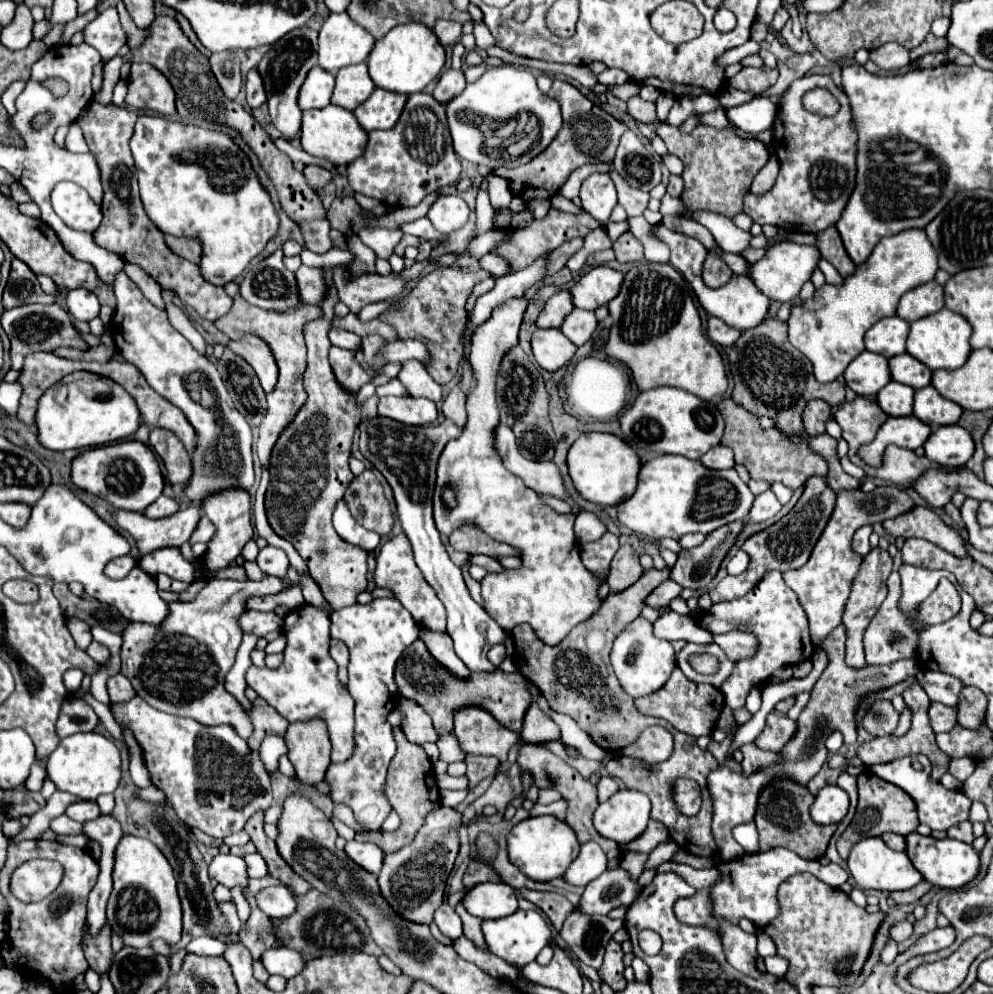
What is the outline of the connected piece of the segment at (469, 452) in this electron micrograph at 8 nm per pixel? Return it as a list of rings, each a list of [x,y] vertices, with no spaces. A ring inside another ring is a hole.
[[[526,296],[508,298],[502,306],[494,308],[490,318],[478,326],[478,330],[474,330],[470,366],[476,386],[470,388],[470,394],[466,396],[468,418],[462,436],[448,442],[438,460],[438,478],[432,496],[433,518],[442,534],[452,534],[456,528],[472,524],[472,520],[484,520],[484,524],[472,526],[478,526],[490,538],[494,528],[496,542],[520,550],[522,568],[486,574],[480,580],[486,612],[504,630],[512,630],[526,622],[542,642],[556,646],[576,624],[588,620],[603,601],[596,596],[600,584],[580,560],[580,546],[574,538],[574,514],[560,514],[546,506],[534,490],[504,468],[500,454],[494,450],[494,430],[500,424],[496,378],[502,358],[518,344],[518,330],[526,306]],[[454,492],[458,502],[454,500]]]

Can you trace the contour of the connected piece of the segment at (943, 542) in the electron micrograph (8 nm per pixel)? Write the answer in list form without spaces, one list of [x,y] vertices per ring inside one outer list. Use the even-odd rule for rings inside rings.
[[[916,506],[910,514],[900,514],[898,518],[882,522],[886,532],[894,538],[924,538],[956,556],[966,556],[964,540],[956,530],[946,526],[932,508]]]

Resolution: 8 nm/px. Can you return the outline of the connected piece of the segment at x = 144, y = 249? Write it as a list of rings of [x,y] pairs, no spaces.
[[[90,104],[78,118],[80,128],[84,130],[84,138],[90,146],[90,152],[94,154],[102,188],[104,188],[104,206],[102,206],[102,224],[94,232],[94,242],[118,256],[122,256],[126,262],[138,264],[146,274],[150,274],[162,288],[174,290],[176,296],[192,306],[202,318],[206,320],[218,320],[232,308],[232,298],[224,292],[224,288],[214,286],[210,282],[204,282],[200,276],[200,270],[196,264],[188,262],[186,258],[176,256],[164,242],[162,232],[150,222],[146,216],[140,196],[138,196],[138,180],[136,180],[136,168],[130,154],[130,138],[134,132],[136,114],[132,110],[114,106],[114,104]]]

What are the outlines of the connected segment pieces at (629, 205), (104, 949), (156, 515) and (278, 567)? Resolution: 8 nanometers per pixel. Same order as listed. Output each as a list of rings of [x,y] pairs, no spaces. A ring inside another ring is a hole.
[[[614,170],[610,172],[610,176],[612,176],[612,180],[614,180],[614,184],[616,184],[616,190],[618,190],[618,202],[624,206],[628,218],[640,216],[640,214],[646,210],[650,196],[644,194],[642,190],[630,188]]]
[[[104,926],[102,932],[96,938],[90,938],[86,932],[84,938],[84,952],[86,960],[90,964],[90,970],[94,970],[98,976],[108,974],[112,966],[112,948],[110,948],[110,926]]]
[[[160,496],[154,504],[150,504],[146,510],[144,510],[144,514],[148,516],[148,518],[159,519],[167,516],[172,516],[174,512],[178,512],[178,502],[174,500],[174,498],[168,498],[168,496]]]
[[[266,546],[264,550],[260,550],[256,562],[264,574],[272,574],[272,576],[280,576],[280,578],[286,576],[288,558],[286,558],[284,550],[280,550],[280,548]]]

